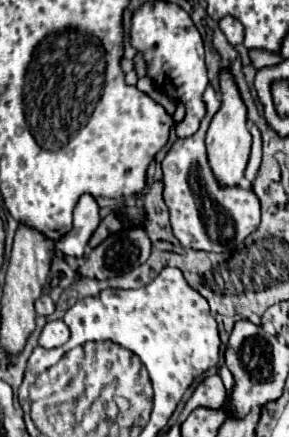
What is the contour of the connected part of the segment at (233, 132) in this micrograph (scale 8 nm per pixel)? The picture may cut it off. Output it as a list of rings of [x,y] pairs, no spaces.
[[[228,72],[220,74],[220,86],[222,86],[222,106],[212,118],[212,124],[208,128],[206,154],[208,154],[208,164],[216,182],[222,188],[232,188],[232,186],[238,186],[240,180],[244,178],[244,170],[250,156],[250,132],[246,128],[246,106],[242,104],[240,92]]]

